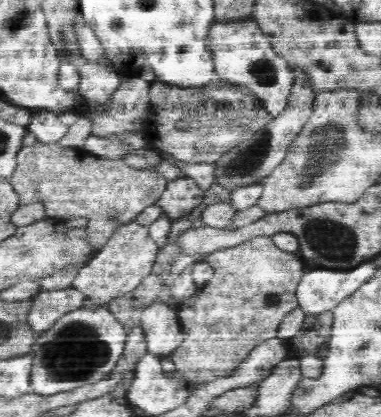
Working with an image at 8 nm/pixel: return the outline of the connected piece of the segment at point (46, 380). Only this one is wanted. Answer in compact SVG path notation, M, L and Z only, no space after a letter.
M96 304L94 308L82 305L66 312L54 320L48 330L38 333L35 344L32 344L29 384L33 392L52 396L107 378L123 354L126 339L124 326L110 312L107 304Z

